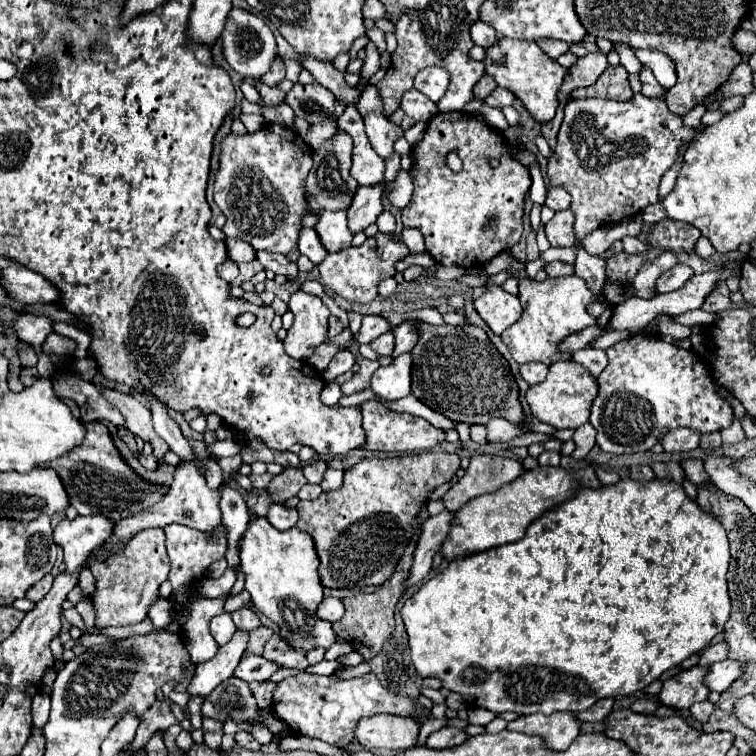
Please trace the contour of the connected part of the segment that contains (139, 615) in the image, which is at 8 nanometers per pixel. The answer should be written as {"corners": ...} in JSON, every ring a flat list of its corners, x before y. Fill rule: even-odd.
{"corners":[[163,529,137,533,125,545,125,551,121,555,111,555,107,561,93,559,89,569,97,581,93,605,105,605,105,627,121,627,143,621,149,607,159,599,159,585,169,577,169,557,165,555]]}

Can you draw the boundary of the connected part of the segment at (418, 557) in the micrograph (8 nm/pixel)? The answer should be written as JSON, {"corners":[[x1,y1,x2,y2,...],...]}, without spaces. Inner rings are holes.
{"corners":[[443,511,437,517,429,517,423,523,423,533,421,533,417,549,413,553,413,565,411,565,409,577,403,583,405,591,411,589,413,585,417,585,419,581,423,581,427,577,427,573,431,569,431,559,439,551,441,543,445,541,445,535,449,533,449,523,451,523,453,515,455,513]]}

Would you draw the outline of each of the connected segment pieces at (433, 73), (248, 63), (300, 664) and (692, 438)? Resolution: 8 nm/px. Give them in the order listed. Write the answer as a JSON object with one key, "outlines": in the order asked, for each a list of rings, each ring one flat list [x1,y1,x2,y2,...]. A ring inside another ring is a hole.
{"outlines":[[[425,67,415,75,413,87,437,103,449,87,449,73,441,67]],[[233,7,227,15,225,29,221,33,221,45,223,45,223,57,225,61,243,77,243,79,259,79,265,71,269,71,275,55,277,55,277,43,275,37,265,23,265,19,257,17,251,11]],[[273,635,265,644,262,654,267,661,277,663,279,667,287,667,287,669,307,669,307,657,301,649,291,647,289,643,285,643,279,635]],[[679,427,679,429,671,429,661,439,661,445,667,453,689,453,699,447,699,437,701,437,701,433,697,433,693,429]]]}

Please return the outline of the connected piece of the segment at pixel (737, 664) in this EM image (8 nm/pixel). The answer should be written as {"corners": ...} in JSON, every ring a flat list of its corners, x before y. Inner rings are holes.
{"corners":[[723,659,721,663,715,663,711,669,709,669,709,675,705,679,707,687,711,691,725,691,735,679,739,679,739,675,743,675,743,669,745,665,741,661,735,661,735,659]]}

